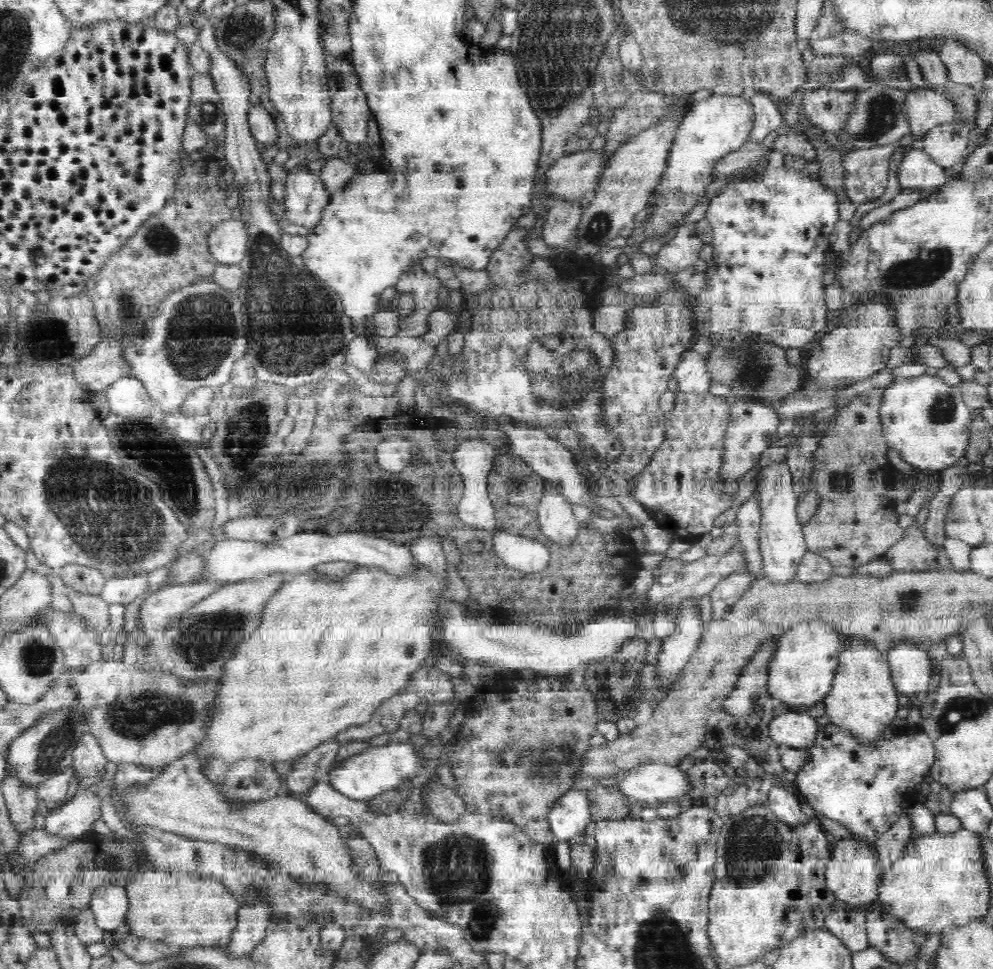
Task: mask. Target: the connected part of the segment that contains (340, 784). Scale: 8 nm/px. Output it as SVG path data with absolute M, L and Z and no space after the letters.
M403 735L384 746L367 746L360 754L335 765L327 779L331 785L349 799L364 801L388 791L400 791L401 804L396 806L396 814L416 815L418 819L430 818L429 799L432 791L440 790L437 766L431 766L434 760L422 758L418 748L408 742Z

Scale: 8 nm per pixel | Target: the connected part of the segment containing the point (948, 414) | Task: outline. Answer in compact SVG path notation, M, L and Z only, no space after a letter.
M938 375L898 377L881 393L879 415L886 446L918 471L948 468L964 456L970 436L971 410L962 398L958 387L948 386Z

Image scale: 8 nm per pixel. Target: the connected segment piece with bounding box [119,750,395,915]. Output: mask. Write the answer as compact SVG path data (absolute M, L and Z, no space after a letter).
M194 750L176 757L165 765L160 776L150 784L147 790L134 792L131 811L126 816L119 812L122 821L138 820L154 828L176 832L194 840L220 843L225 846L236 844L242 851L262 861L270 870L294 878L294 881L300 883L302 887L312 887L312 891L320 891L320 894L328 895L328 898L354 903L361 910L368 911L370 915L391 914L395 897L391 896L390 888L387 888L388 884L379 881L378 877L372 877L371 873L364 873L363 869L358 867L355 856L349 848L346 832L334 824L330 818L314 811L304 800L296 800L285 793L263 803L240 807L239 811L228 810L228 807L222 804L221 796L216 794L216 787L212 787L212 783L208 783L204 776L200 775L201 761L198 758L199 755Z

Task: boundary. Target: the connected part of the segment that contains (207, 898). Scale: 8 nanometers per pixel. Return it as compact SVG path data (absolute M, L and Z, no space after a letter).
M144 867L142 871L136 873L135 876L131 877L131 883L125 886L127 890L130 906L127 914L127 922L129 923L129 932L132 934L137 934L138 936L148 936L148 938L153 938L154 940L162 940L169 946L196 946L196 945L228 945L231 941L231 934L233 930L237 927L238 913L240 908L240 899L231 891L230 885L224 880L220 880L216 876L210 874L196 873L196 872L182 872L176 870L168 870L161 872L158 869Z

